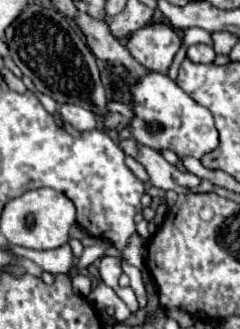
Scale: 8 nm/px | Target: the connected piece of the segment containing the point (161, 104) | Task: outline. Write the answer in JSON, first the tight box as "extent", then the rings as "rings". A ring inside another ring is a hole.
{"extent":[113,66,219,158],"rings":[[[115,66],[113,74],[117,76],[117,78],[113,78],[115,82],[121,82],[123,88],[131,90],[133,110],[137,116],[131,120],[129,130],[137,142],[151,146],[155,150],[169,148],[179,158],[183,158],[183,156],[201,158],[205,152],[213,150],[219,144],[219,134],[213,124],[211,112],[207,108],[199,106],[193,98],[189,98],[169,76],[151,72],[151,74],[143,76],[143,80],[139,84],[129,86],[129,84],[125,84],[125,70],[121,66]]]}

